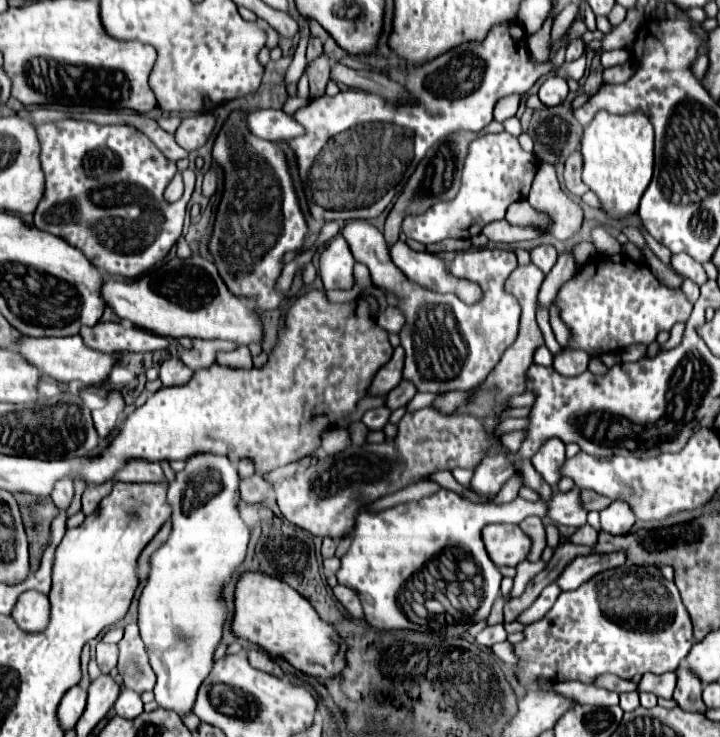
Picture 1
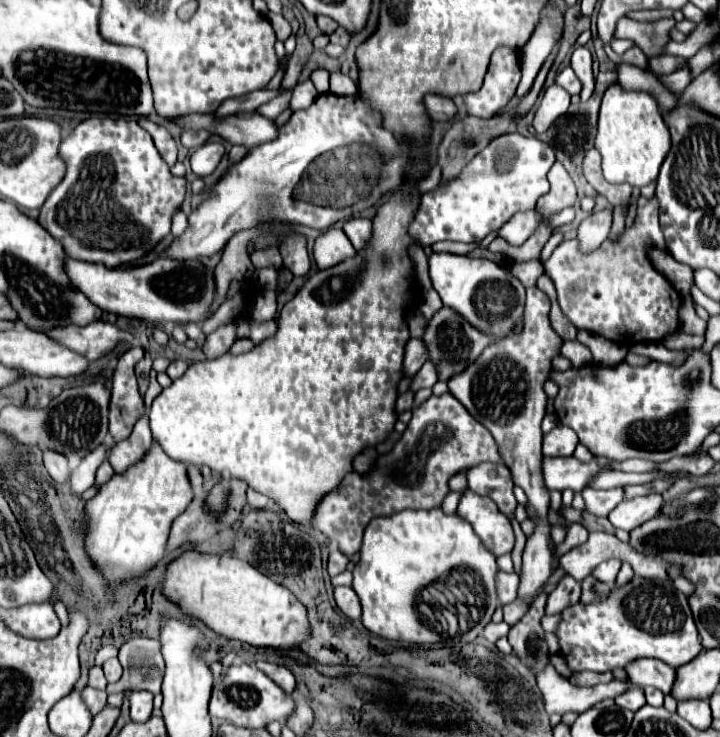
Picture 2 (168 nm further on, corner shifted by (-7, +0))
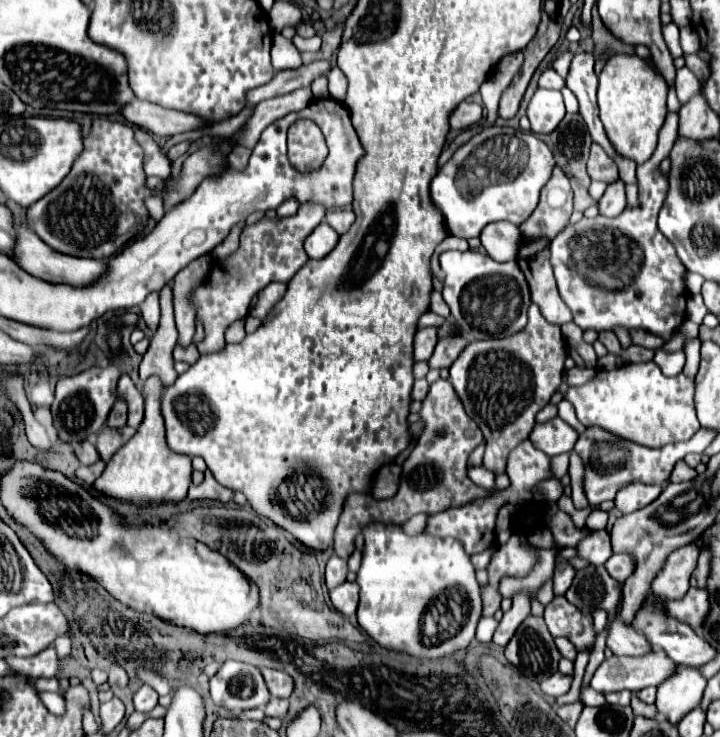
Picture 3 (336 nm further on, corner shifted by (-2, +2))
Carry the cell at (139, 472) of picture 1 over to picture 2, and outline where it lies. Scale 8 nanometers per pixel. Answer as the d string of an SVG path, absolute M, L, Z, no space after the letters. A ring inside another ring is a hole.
M141 418L135 424L131 436L123 442L117 442L111 448L109 462L111 462L113 470L125 472L125 468L129 468L137 460L141 460L141 456L145 456L145 452L149 450L151 440L153 440L153 436L151 436L151 430L149 430L149 418Z

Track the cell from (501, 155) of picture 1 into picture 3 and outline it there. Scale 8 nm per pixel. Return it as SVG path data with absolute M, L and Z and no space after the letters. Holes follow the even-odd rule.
M492 126L478 136L470 138L464 146L460 146L454 156L438 170L430 184L430 198L432 204L440 210L444 216L444 224L448 228L448 234L458 236L458 238L478 238L482 228L490 222L500 222L508 220L516 226L520 226L536 208L540 190L546 186L550 172L554 168L554 156L546 142L542 142L538 136L532 132L524 130L514 130L508 126Z

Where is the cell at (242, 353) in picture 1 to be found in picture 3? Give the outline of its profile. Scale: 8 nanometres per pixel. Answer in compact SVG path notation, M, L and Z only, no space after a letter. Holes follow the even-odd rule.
M244 320L240 322L234 322L228 330L226 330L226 342L232 344L232 342L242 342L246 338L246 332L244 332Z

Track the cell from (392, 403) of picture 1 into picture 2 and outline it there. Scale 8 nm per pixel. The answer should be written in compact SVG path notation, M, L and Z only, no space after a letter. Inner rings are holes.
M425 362L423 368L417 372L415 380L413 380L413 386L411 390L419 390L419 388L431 388L435 382L439 380L439 374L437 374L437 366L431 362Z

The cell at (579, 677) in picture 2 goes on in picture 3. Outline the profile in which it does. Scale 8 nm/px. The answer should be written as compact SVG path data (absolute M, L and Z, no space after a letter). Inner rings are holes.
M556 672L556 674L552 674L548 680L544 680L540 686L542 686L542 690L544 690L548 696L556 698L556 696L562 696L562 694L566 694L566 692L570 690L572 680L574 680L574 674L572 674L572 676L564 676L562 672Z

